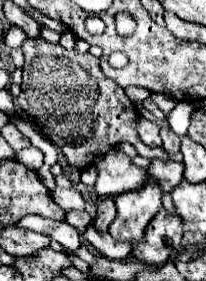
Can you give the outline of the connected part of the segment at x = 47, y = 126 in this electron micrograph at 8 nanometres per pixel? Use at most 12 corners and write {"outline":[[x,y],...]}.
{"outline":[[26,40],[18,106],[84,170],[136,136],[136,106],[98,58]]}

